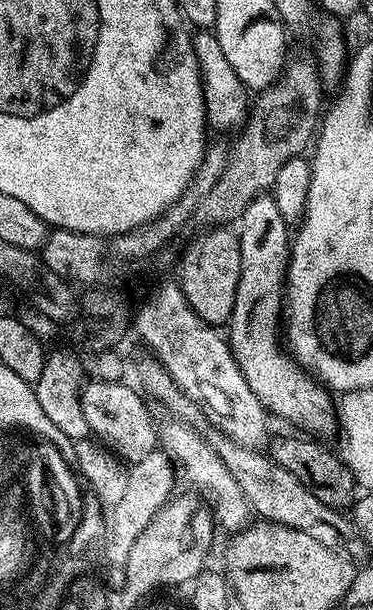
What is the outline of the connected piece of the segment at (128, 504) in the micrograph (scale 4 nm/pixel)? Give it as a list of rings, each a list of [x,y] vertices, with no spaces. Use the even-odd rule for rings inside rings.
[[[160,448],[144,456],[143,460],[133,463],[129,467],[128,474],[125,493],[122,500],[114,506],[112,514],[114,544],[110,548],[110,572],[112,572],[110,586],[116,590],[120,590],[126,582],[126,564],[129,549],[132,548],[132,544],[136,542],[136,538],[140,536],[140,533],[144,532],[144,528],[151,523],[152,516],[169,501],[174,492],[172,491],[174,478],[176,482],[176,470],[172,465],[172,460]]]

